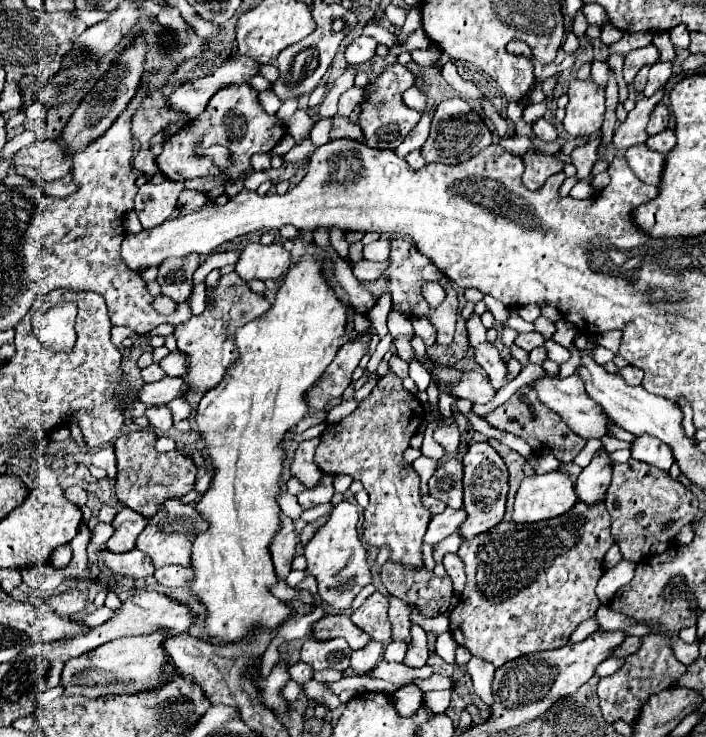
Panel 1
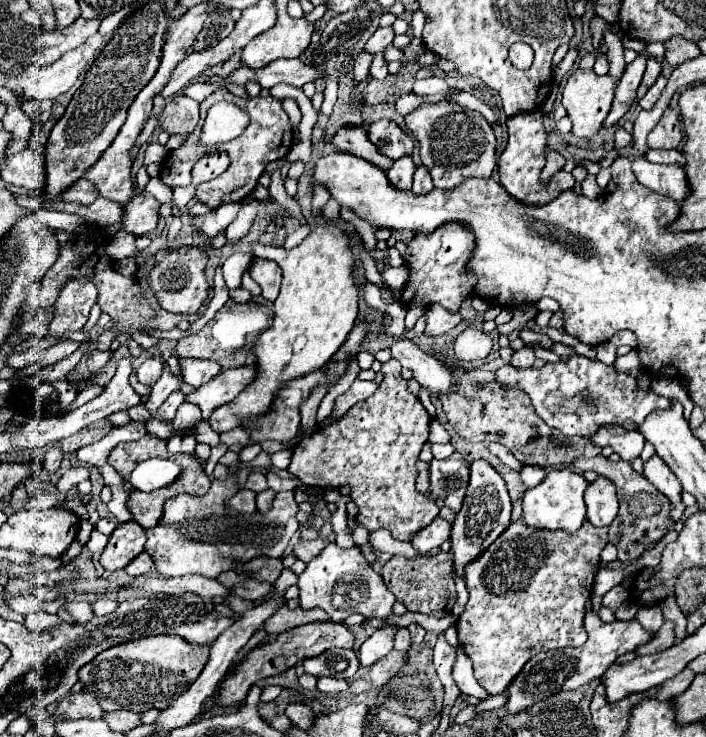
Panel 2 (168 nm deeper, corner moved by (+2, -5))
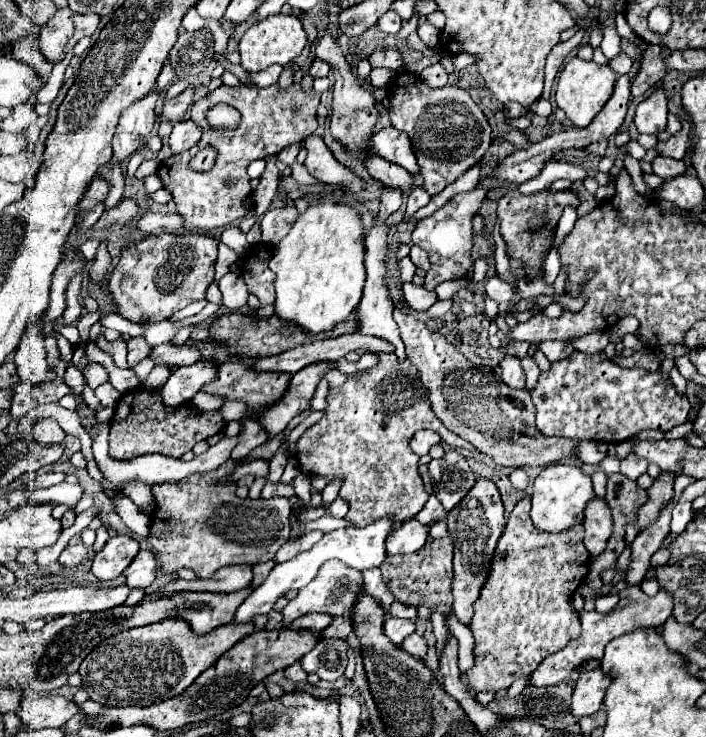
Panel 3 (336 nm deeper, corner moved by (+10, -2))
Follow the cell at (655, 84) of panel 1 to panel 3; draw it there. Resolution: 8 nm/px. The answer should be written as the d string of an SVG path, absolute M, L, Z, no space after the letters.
M656 90L648 100L640 102L636 108L634 124L640 134L660 134L666 130L668 100L662 90Z

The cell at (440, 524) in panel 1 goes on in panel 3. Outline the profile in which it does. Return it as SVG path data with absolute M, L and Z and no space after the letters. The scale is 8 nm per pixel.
M416 518L406 520L398 530L394 530L388 536L386 554L396 556L396 554L410 554L420 550L428 540L428 532L430 532L430 526L420 524Z

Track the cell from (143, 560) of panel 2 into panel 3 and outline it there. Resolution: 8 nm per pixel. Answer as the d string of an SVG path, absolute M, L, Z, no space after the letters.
M140 550L136 554L136 558L132 560L132 564L126 568L124 576L126 576L126 584L130 588L148 588L156 574L158 574L158 562L156 562L156 556L150 552L150 550Z

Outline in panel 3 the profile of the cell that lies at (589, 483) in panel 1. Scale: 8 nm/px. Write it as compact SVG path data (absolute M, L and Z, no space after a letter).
M594 498L586 506L584 514L586 514L584 546L590 552L590 558L596 558L600 552L604 552L604 548L612 536L612 514L610 514L606 500L602 500L602 498Z

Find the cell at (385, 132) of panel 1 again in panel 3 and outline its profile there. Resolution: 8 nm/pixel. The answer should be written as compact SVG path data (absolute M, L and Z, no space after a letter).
M392 126L380 130L372 136L372 150L374 150L374 154L382 156L384 160L406 168L410 174L420 172L420 166L416 162L416 156L414 156L408 136Z

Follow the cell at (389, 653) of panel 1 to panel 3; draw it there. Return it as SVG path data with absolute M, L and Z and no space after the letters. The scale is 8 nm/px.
M394 600L390 604L390 616L392 618L408 618L408 620L416 620L416 608L412 608L410 604L402 604L398 600Z

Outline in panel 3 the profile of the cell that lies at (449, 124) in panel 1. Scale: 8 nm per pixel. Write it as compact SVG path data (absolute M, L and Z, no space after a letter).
M402 72L388 84L388 100L392 126L408 134L430 196L436 196L460 174L476 166L492 142L486 116L460 86L430 88L416 74Z

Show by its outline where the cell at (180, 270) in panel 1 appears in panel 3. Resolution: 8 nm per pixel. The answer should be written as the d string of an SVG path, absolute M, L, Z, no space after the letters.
M150 234L140 242L128 244L120 252L120 262L110 270L106 278L106 294L110 296L114 310L128 318L130 322L146 324L146 322L162 322L168 320L178 310L186 308L194 300L202 300L206 296L208 286L214 280L214 264L218 258L220 240L208 234Z

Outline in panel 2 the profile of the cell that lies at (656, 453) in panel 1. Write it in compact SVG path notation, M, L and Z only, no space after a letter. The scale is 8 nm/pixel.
M652 455L644 463L644 475L660 493L664 493L672 501L672 519L680 521L686 507L680 501L680 493L682 493L680 481L674 477L670 467L658 455Z

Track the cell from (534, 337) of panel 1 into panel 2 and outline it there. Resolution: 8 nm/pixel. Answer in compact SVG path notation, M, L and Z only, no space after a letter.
M522 347L518 351L514 351L514 357L510 361L510 365L514 367L532 367L536 355L534 355L534 349L532 347Z

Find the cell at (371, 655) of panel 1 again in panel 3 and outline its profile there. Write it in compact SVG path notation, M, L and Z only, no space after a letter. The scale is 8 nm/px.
M386 618L384 632L394 644L402 644L404 638L416 632L416 624L410 620L398 620L398 618Z

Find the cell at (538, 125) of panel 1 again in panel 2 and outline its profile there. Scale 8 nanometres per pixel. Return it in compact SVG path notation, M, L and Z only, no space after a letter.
M550 149L546 153L546 164L544 166L544 171L542 171L540 179L550 179L558 169L563 169L565 164L565 159L556 149Z

